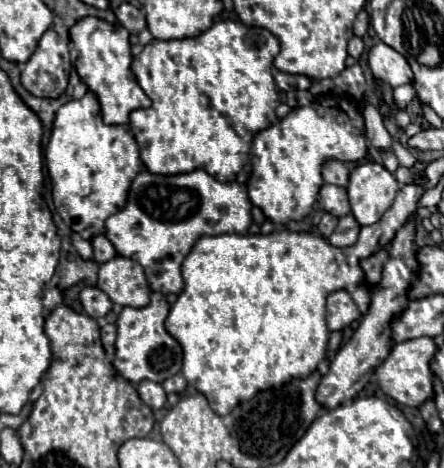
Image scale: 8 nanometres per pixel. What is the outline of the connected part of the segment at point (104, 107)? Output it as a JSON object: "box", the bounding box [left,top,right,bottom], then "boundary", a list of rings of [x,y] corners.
{"box":[69,16,151,124],"boundary":[[[85,16],[69,28],[69,38],[77,52],[75,70],[87,88],[97,96],[105,124],[127,124],[133,110],[139,106],[151,106],[149,98],[131,74],[129,32],[121,24],[109,24],[97,16]]]}

